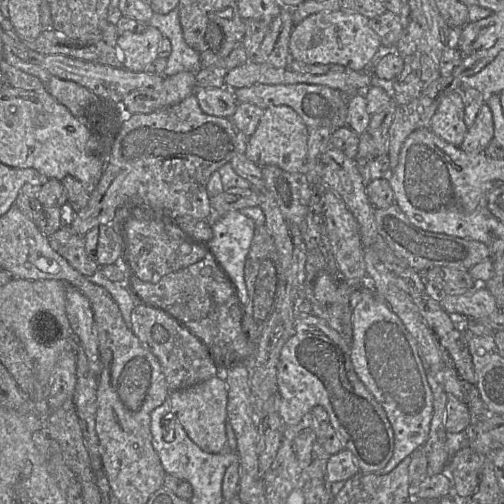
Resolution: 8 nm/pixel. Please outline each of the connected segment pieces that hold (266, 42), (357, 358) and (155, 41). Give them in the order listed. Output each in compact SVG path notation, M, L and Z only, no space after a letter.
M283 7L271 21L258 52L250 59L275 68L288 68L291 61L289 40L293 27L292 10Z
M368 280L352 295L351 361L356 374L375 399L384 408L394 431L394 451L390 461L380 474L388 474L402 460L420 448L428 439L433 417L433 393L427 381L425 369L416 342L401 319L391 310L372 288Z
M148 26L141 33L124 32L118 36L117 47L123 67L132 72L146 71L147 66L158 57L163 34Z

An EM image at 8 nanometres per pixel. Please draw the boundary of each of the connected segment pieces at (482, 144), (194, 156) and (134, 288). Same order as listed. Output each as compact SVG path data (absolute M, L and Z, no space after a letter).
M483 103L475 122L467 130L466 136L459 146L468 154L484 153L487 145L494 137L494 123L490 107Z
M195 93L180 103L158 109L149 114L127 114L123 117L121 129L116 138L100 180L91 191L88 204L76 213L66 215L65 224L74 232L84 236L93 227L111 224L116 208L126 201L143 202L152 208L163 210L165 216L174 219L178 216L191 216L207 220L211 213L210 198L207 194L208 181L215 171L231 161L239 151L243 151L244 139L236 130L231 118L205 114Z
M212 253L158 282L145 282L128 272L125 284L142 303L164 310L199 338L219 369L245 363L254 356L257 342L250 341L243 331L243 305L237 297L238 291Z

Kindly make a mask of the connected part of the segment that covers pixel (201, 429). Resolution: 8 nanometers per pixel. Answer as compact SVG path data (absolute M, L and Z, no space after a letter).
M223 372L220 375L212 377L204 382L189 388L171 392L169 395L171 401L172 413L178 418L179 422L187 432L191 440L202 450L208 453L220 453L227 449L228 438L225 429L225 420L227 415L228 387L223 378Z

